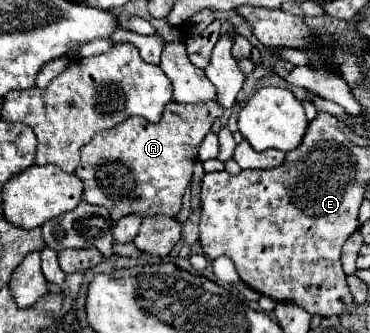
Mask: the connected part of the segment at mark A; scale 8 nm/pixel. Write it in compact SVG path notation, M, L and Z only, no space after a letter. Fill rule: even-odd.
M217 101L199 105L169 103L159 123L149 123L141 117L129 117L117 127L97 133L89 145L81 149L81 163L77 167L79 179L85 183L83 199L91 205L101 205L109 211L113 221L125 215L177 215L185 187L191 181L197 149L203 137L223 109ZM141 183L151 185L141 189Z

